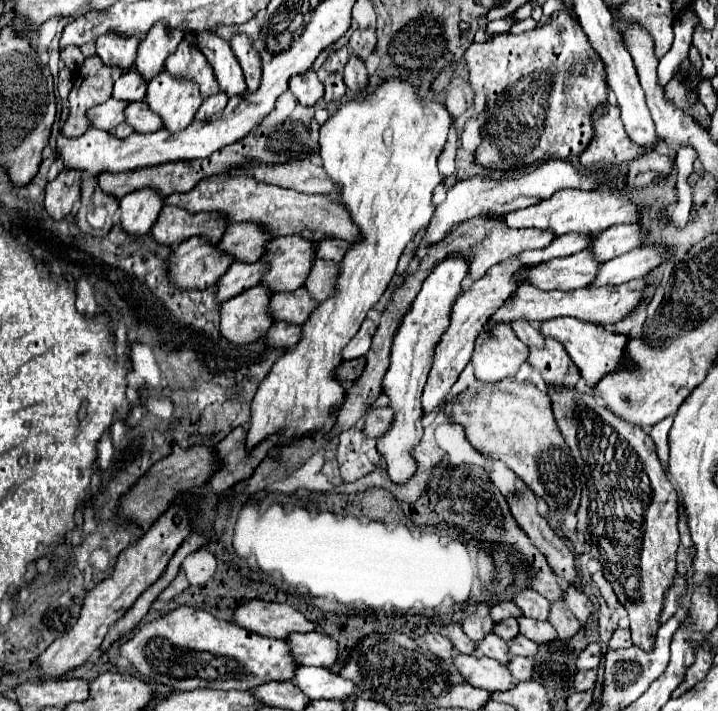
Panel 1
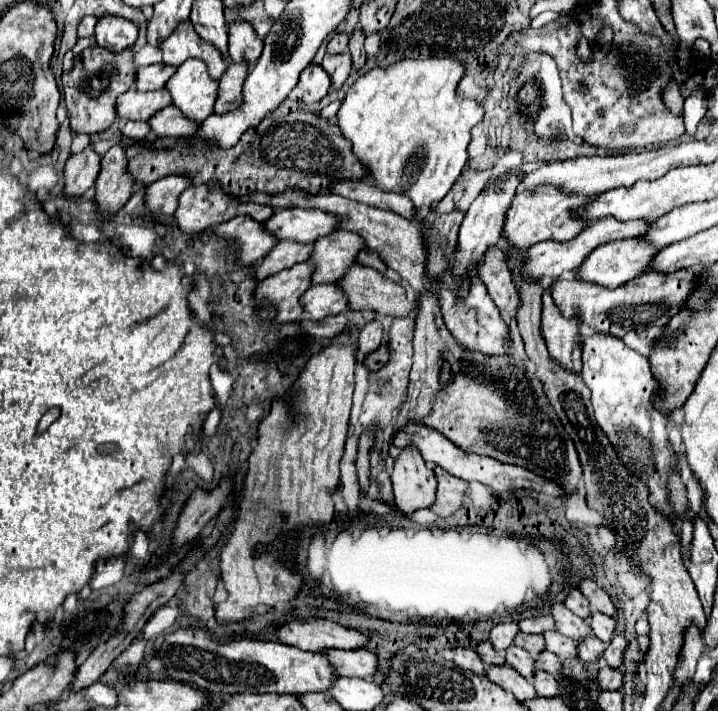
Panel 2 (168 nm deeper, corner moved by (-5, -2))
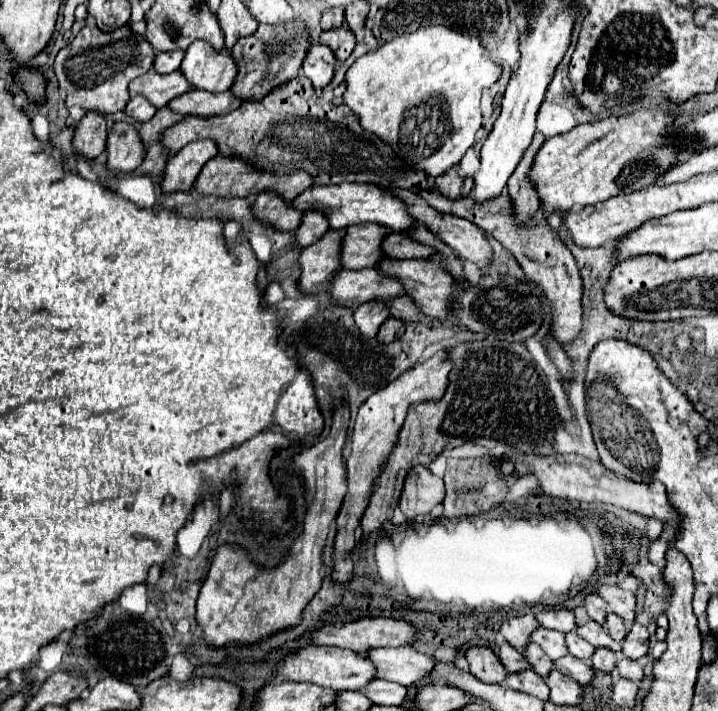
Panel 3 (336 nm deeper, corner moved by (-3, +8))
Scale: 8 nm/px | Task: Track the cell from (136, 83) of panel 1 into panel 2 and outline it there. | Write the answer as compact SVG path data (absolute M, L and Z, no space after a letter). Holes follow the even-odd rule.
M155 63L137 69L137 79L135 79L135 89L137 91L159 91L165 87L167 79L175 73L175 67L165 65L165 63Z

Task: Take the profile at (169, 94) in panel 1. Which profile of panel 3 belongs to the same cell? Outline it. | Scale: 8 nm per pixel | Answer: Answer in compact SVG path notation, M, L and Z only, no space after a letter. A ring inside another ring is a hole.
M199 39L185 51L181 71L193 87L217 93L231 89L237 77L237 63L229 51L215 51L207 41Z

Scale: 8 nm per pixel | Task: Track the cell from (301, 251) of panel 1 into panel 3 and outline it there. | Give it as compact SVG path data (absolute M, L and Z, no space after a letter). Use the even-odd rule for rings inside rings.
M377 223L351 225L343 239L343 251L341 251L343 267L347 269L377 267L385 259L381 243L389 233L391 233L389 227Z

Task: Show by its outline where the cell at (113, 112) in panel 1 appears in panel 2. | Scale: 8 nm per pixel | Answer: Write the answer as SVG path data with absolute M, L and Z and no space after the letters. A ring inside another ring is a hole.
M129 89L117 99L117 117L129 119L129 121L147 121L153 113L159 109L171 105L171 97L165 89L151 91L151 93L139 93L135 89Z

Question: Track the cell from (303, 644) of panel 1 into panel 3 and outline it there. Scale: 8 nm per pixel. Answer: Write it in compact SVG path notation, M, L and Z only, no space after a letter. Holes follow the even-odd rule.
M397 647L397 649L373 649L369 653L371 661L377 665L379 679L395 681L405 687L415 685L423 677L427 677L433 667L435 659L415 651L413 647Z

